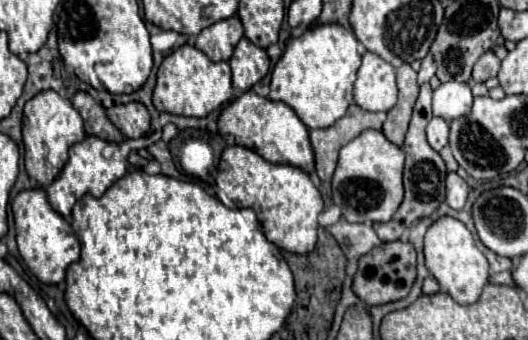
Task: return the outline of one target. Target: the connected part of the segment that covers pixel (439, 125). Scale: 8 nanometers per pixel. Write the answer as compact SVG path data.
M432 118L426 126L426 136L428 136L428 144L440 152L446 144L448 144L448 122L442 118Z

